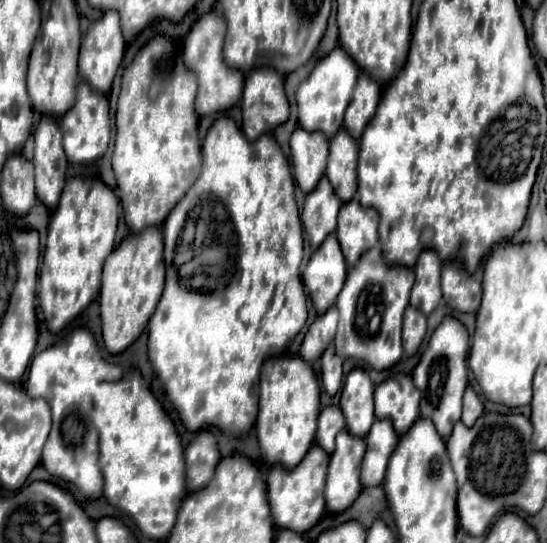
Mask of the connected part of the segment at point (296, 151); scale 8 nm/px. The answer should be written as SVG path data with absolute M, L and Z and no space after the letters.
M294 130L290 138L292 158L294 158L294 176L304 194L312 192L320 178L326 172L328 158L328 140L320 136L320 132L300 132Z

